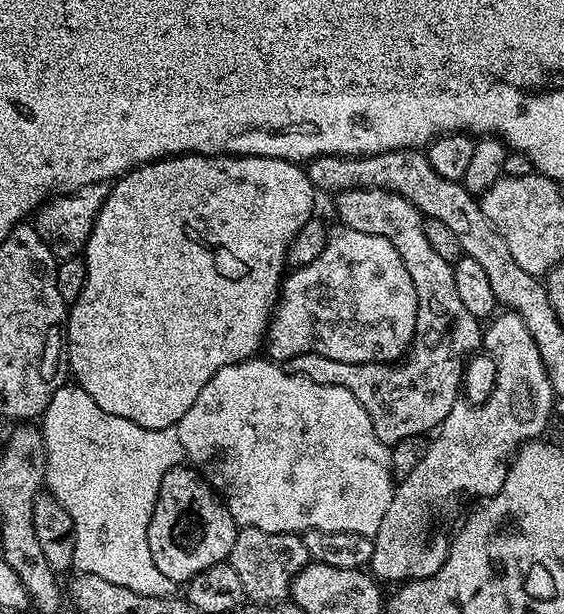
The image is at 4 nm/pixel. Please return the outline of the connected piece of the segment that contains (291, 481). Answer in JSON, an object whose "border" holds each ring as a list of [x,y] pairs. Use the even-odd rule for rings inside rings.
{"border":[[[252,358],[242,360],[239,364],[226,364],[218,368],[214,374],[207,377],[201,394],[197,394],[197,402],[185,410],[185,414],[177,425],[179,441],[183,447],[183,455],[198,471],[204,480],[219,493],[227,509],[231,511],[236,525],[245,528],[256,528],[266,532],[294,532],[302,534],[309,529],[325,532],[352,532],[374,537],[381,526],[381,518],[385,518],[385,510],[389,510],[389,502],[395,497],[396,481],[391,471],[391,448],[382,444],[373,430],[373,422],[357,402],[357,398],[349,390],[332,384],[318,384],[307,379],[306,376],[297,376],[288,372],[286,367],[272,362],[270,359]]]}

